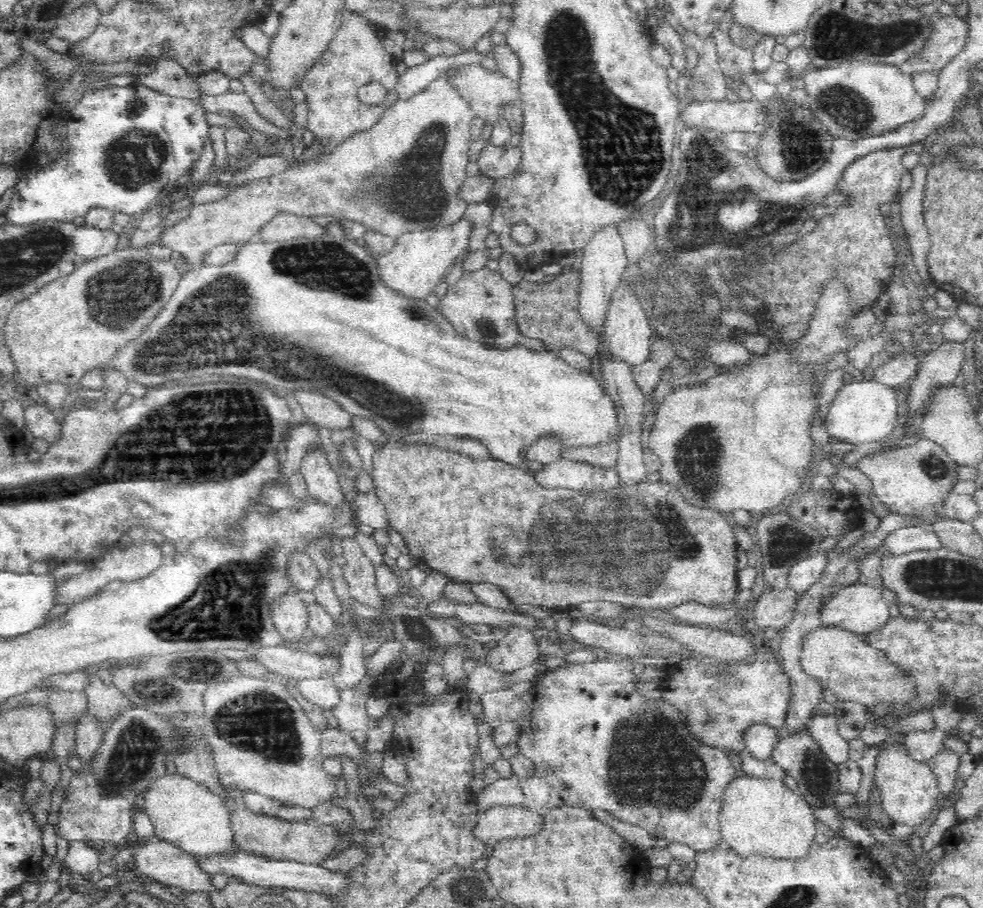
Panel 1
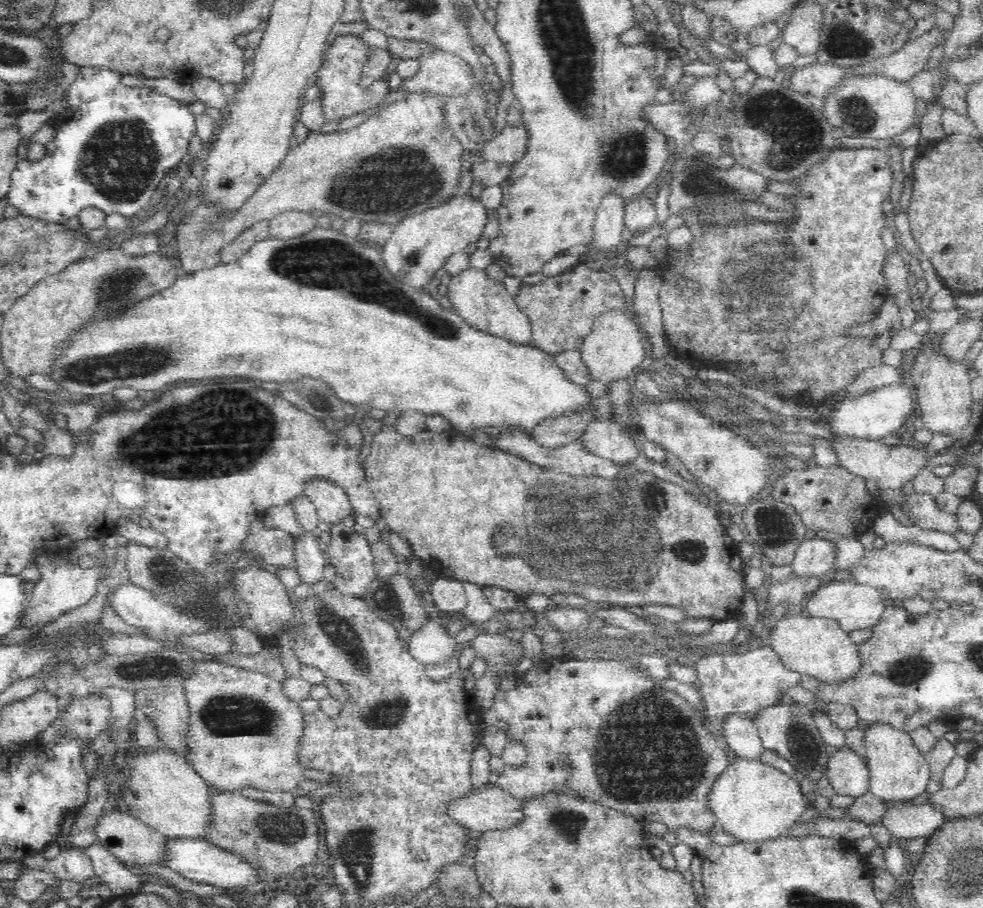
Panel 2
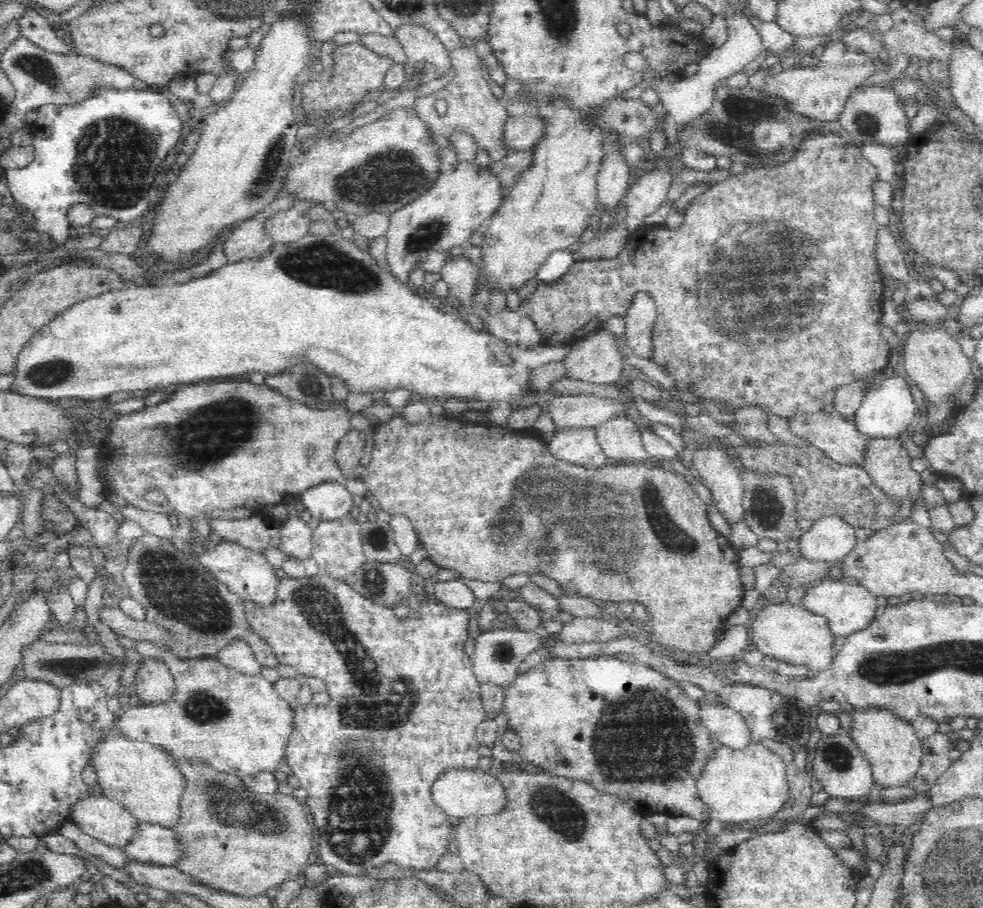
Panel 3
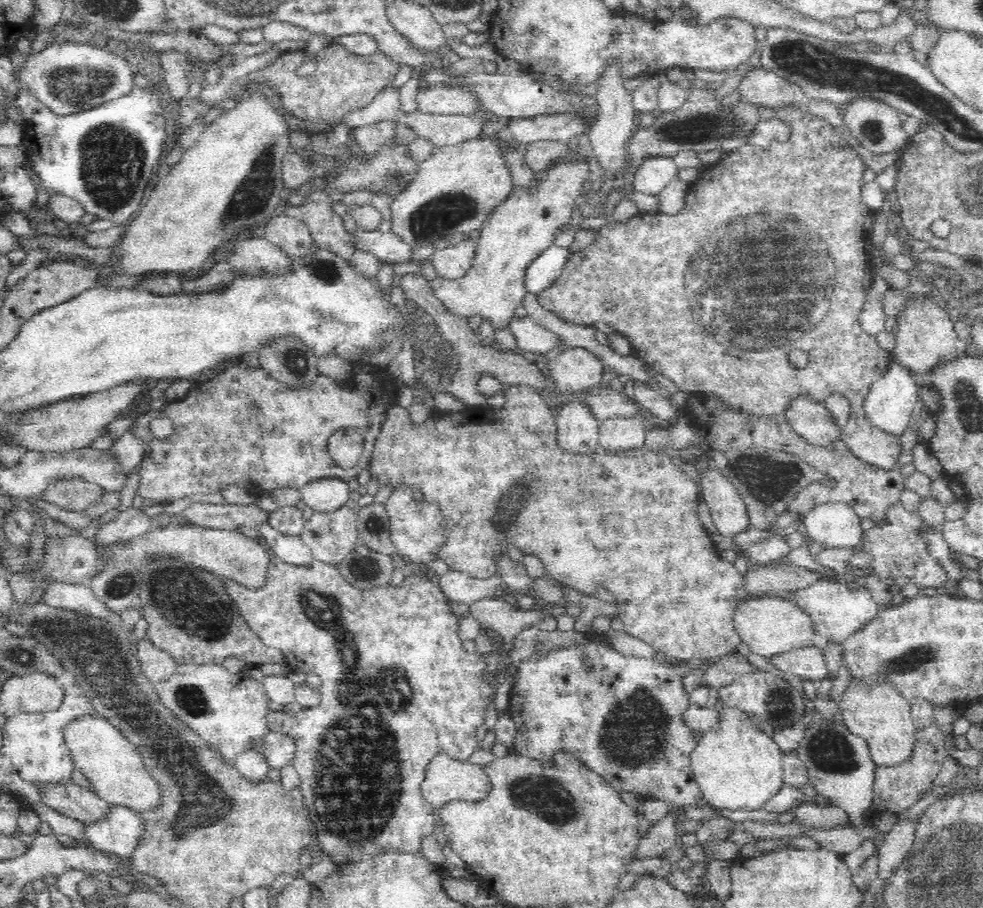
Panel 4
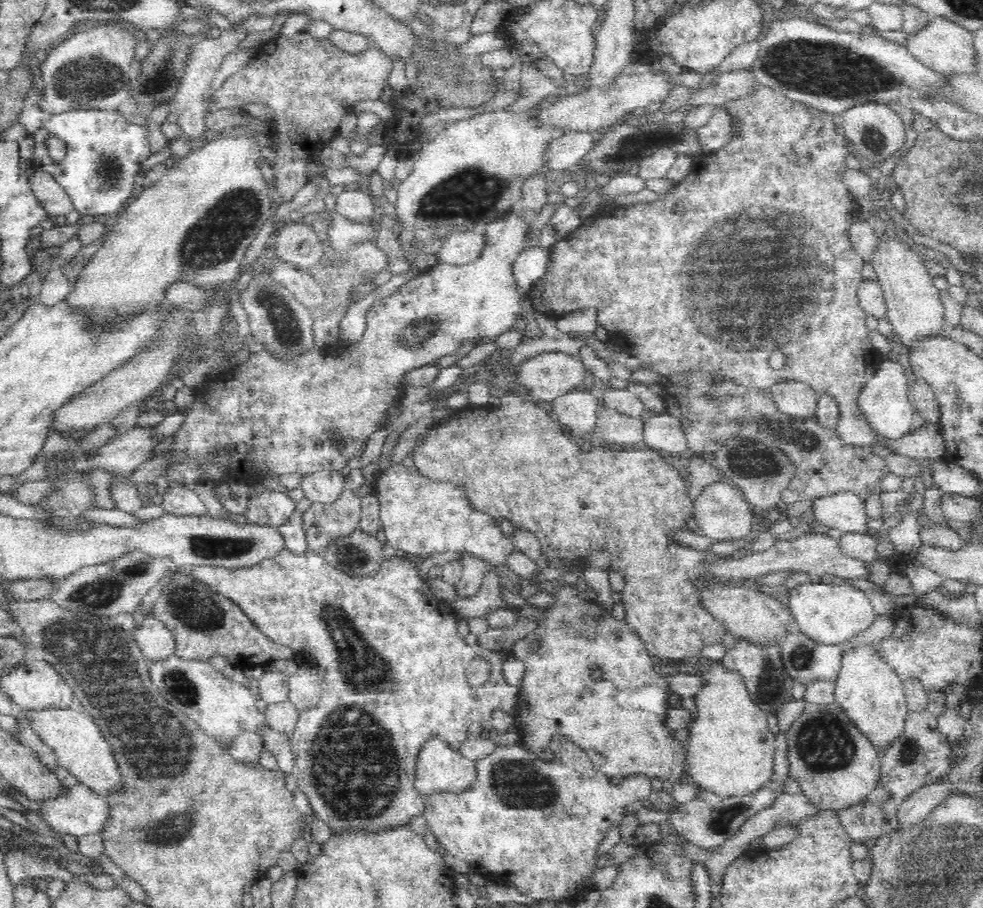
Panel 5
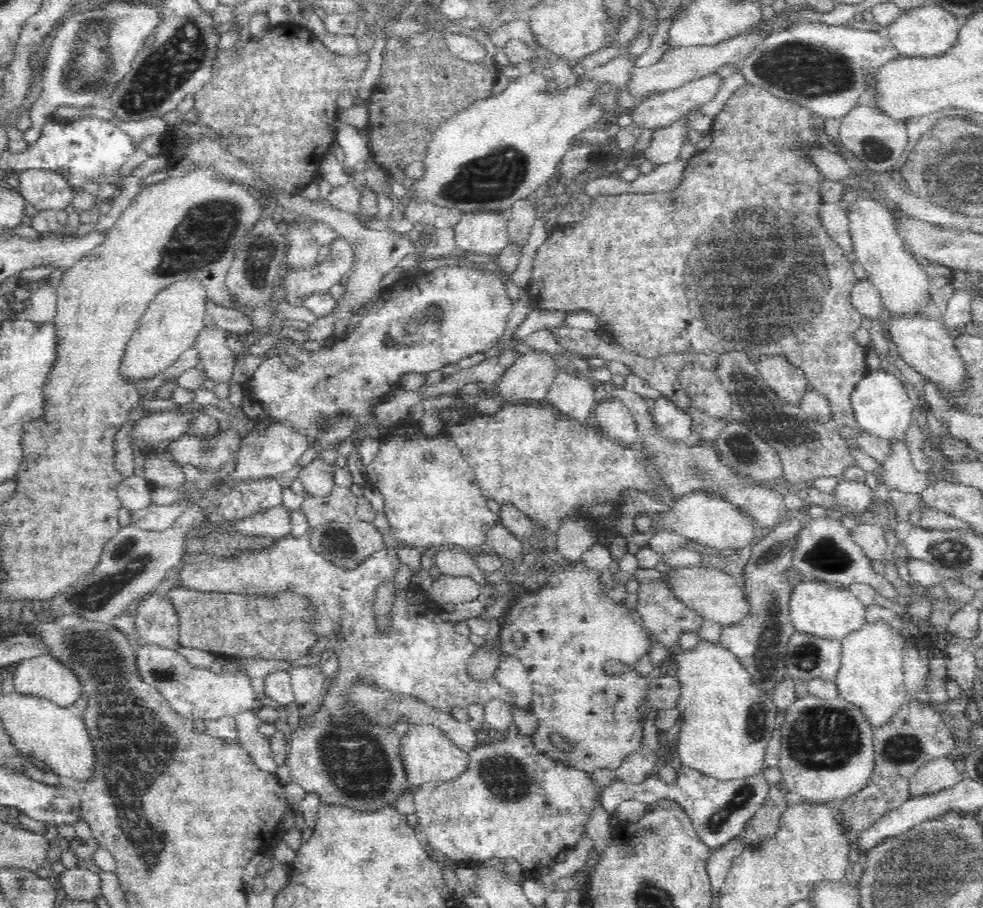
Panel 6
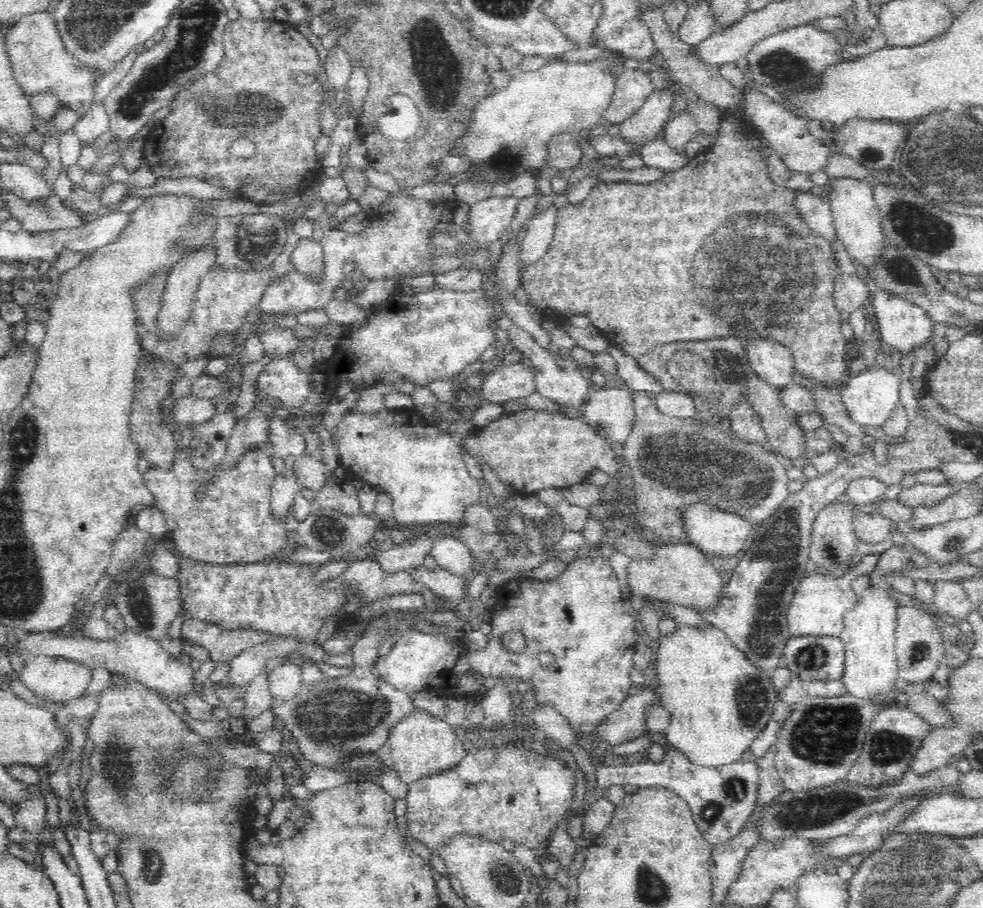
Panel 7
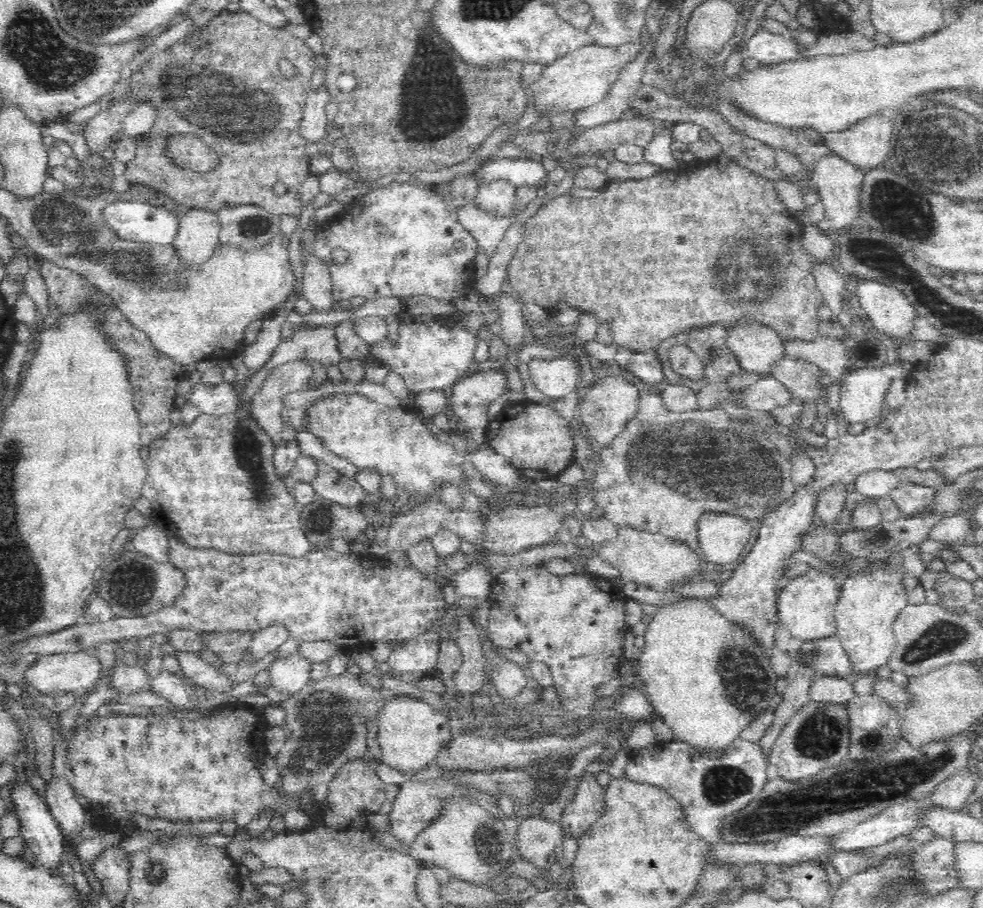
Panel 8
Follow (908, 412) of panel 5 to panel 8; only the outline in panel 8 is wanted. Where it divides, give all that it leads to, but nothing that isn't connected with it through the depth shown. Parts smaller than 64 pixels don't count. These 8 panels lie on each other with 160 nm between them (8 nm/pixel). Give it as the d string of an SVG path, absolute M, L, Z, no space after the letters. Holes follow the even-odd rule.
M898 361L893 364L886 364L874 368L851 368L846 378L841 380L839 390L839 404L841 416L848 424L873 424L880 415L882 405L887 393L889 384L896 377L904 377L912 370L913 364L908 361Z

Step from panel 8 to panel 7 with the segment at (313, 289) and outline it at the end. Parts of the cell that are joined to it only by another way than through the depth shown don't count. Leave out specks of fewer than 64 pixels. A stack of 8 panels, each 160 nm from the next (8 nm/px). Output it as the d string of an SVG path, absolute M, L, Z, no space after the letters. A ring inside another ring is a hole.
M302 238L290 255L294 268L315 284L324 280L324 253L321 243L310 238Z

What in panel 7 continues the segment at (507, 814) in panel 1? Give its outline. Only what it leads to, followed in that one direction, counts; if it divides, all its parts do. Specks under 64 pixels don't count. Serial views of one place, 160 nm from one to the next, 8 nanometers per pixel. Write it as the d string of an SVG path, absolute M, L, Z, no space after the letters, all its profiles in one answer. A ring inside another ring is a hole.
M414 709L406 713L397 723L394 723L387 734L386 756L392 761L400 781L409 785L424 777L442 773L454 768L466 754L463 742L460 741L452 725L444 718L435 717L424 709Z

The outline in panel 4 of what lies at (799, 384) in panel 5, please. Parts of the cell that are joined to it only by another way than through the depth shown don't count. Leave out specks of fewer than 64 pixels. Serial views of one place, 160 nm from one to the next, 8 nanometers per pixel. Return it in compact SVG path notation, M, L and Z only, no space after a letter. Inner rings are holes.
M808 393L790 399L783 413L791 427L810 443L827 445L842 436L825 404Z

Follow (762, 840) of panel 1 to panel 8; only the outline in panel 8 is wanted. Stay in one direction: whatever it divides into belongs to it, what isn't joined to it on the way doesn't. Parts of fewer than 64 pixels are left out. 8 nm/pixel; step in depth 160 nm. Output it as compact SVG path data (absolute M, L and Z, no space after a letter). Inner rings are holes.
M684 597L678 599L675 603L660 605L657 612L652 618L652 622L648 624L648 630L644 634L644 646L637 655L637 664L634 679L639 682L647 695L647 699L652 704L655 712L660 713L664 717L664 721L674 729L674 738L684 741L697 750L722 750L726 745L733 741L740 731L749 723L759 712L762 712L772 700L776 693L775 684L779 676L772 668L770 658L770 648L762 647L757 640L745 629L741 627L739 622L734 619L728 619L724 613L718 611L718 608L712 605L712 601L702 599L700 597Z

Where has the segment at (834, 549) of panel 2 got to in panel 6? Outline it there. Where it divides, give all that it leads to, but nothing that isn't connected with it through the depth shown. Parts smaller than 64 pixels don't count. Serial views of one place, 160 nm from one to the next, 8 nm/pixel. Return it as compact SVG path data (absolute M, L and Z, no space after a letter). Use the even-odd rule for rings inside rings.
M841 478L833 492L839 510L848 515L862 513L868 509L872 502L872 488L867 482L848 481Z

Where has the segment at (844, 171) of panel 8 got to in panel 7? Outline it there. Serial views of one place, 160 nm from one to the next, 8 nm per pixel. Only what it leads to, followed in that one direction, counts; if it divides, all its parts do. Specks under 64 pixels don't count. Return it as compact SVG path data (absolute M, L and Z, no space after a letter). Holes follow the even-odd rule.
M834 177L830 178L826 188L821 191L829 201L836 238L845 246L853 262L864 267L877 263L885 245L879 214L871 195L872 188L873 183L868 179Z

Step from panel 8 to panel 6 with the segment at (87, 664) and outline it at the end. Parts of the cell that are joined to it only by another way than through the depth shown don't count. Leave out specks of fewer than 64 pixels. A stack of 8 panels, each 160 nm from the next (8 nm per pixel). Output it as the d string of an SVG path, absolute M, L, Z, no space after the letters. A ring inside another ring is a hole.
M42 655L28 660L22 660L15 666L12 676L14 690L25 695L34 695L57 704L60 708L72 707L82 694L82 683L76 671L70 669L62 661L52 655Z

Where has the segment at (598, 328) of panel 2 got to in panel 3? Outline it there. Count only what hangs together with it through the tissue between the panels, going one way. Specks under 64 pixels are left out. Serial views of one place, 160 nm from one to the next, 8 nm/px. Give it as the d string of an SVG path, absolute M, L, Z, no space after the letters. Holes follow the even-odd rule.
M600 328L573 341L573 348L563 359L565 376L590 384L616 383L624 366L618 340L612 332Z

